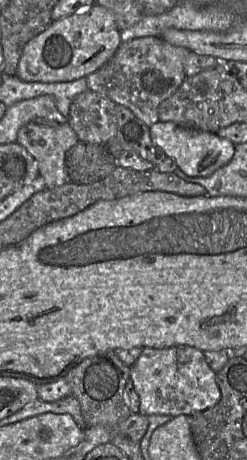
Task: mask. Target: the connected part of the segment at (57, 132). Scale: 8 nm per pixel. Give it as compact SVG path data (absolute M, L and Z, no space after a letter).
M30 122L19 129L16 142L37 161L46 188L55 188L68 182L65 157L78 140L69 123L45 125Z

